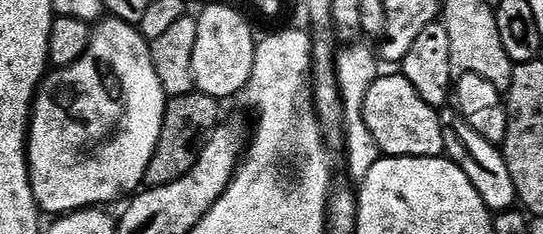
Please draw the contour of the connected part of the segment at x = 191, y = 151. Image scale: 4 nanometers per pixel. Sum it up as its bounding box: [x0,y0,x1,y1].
[145,91,218,186]

